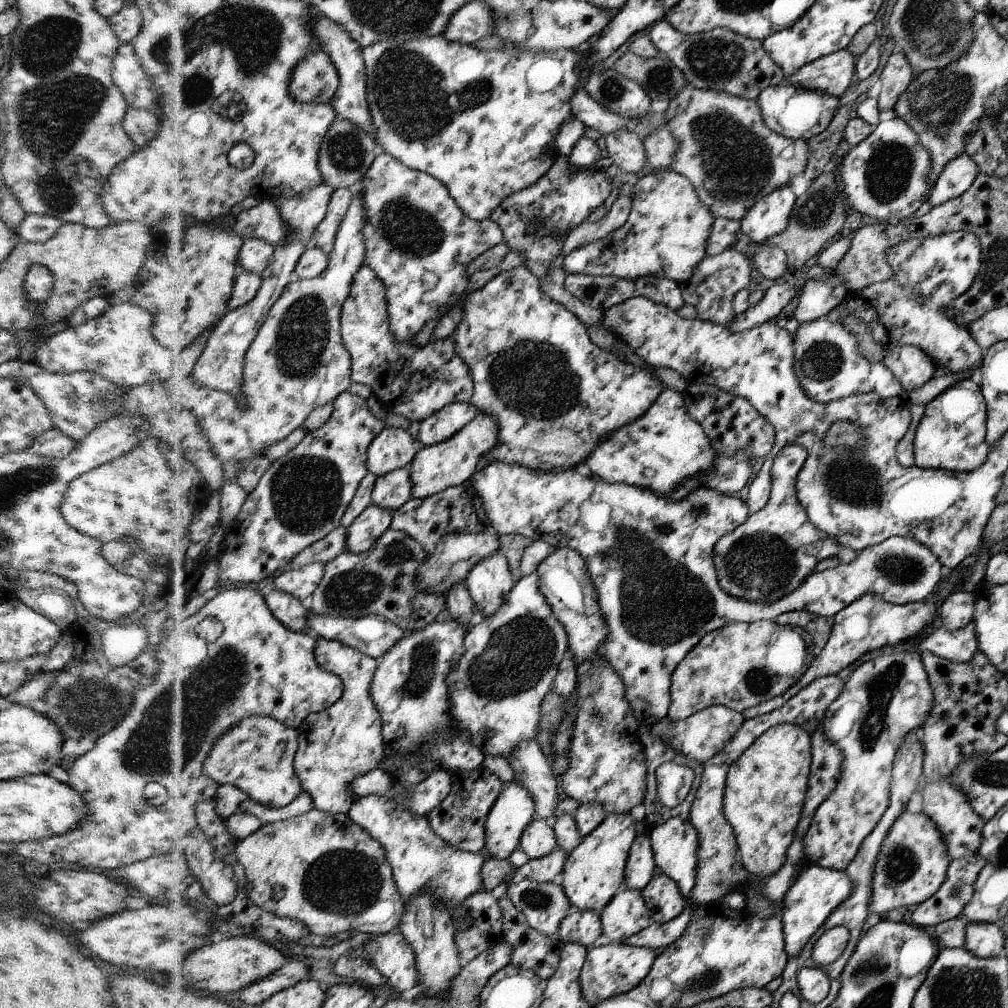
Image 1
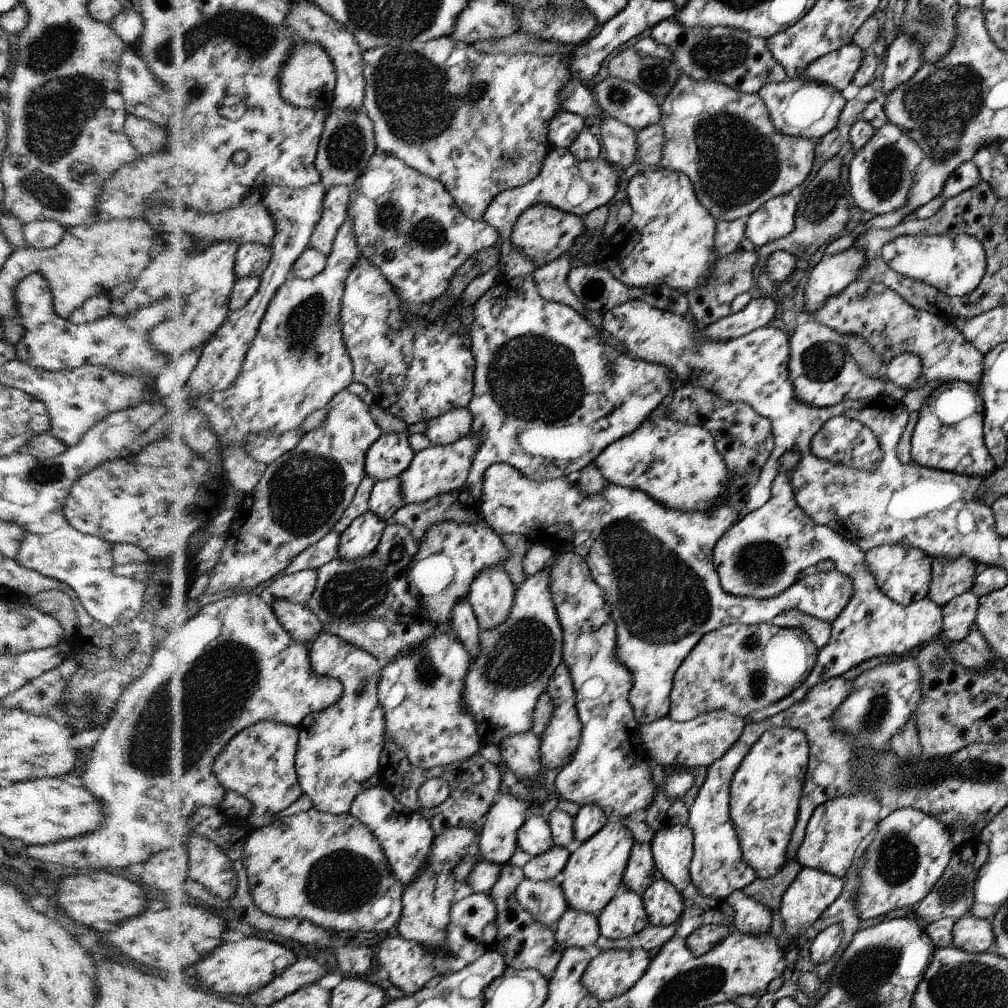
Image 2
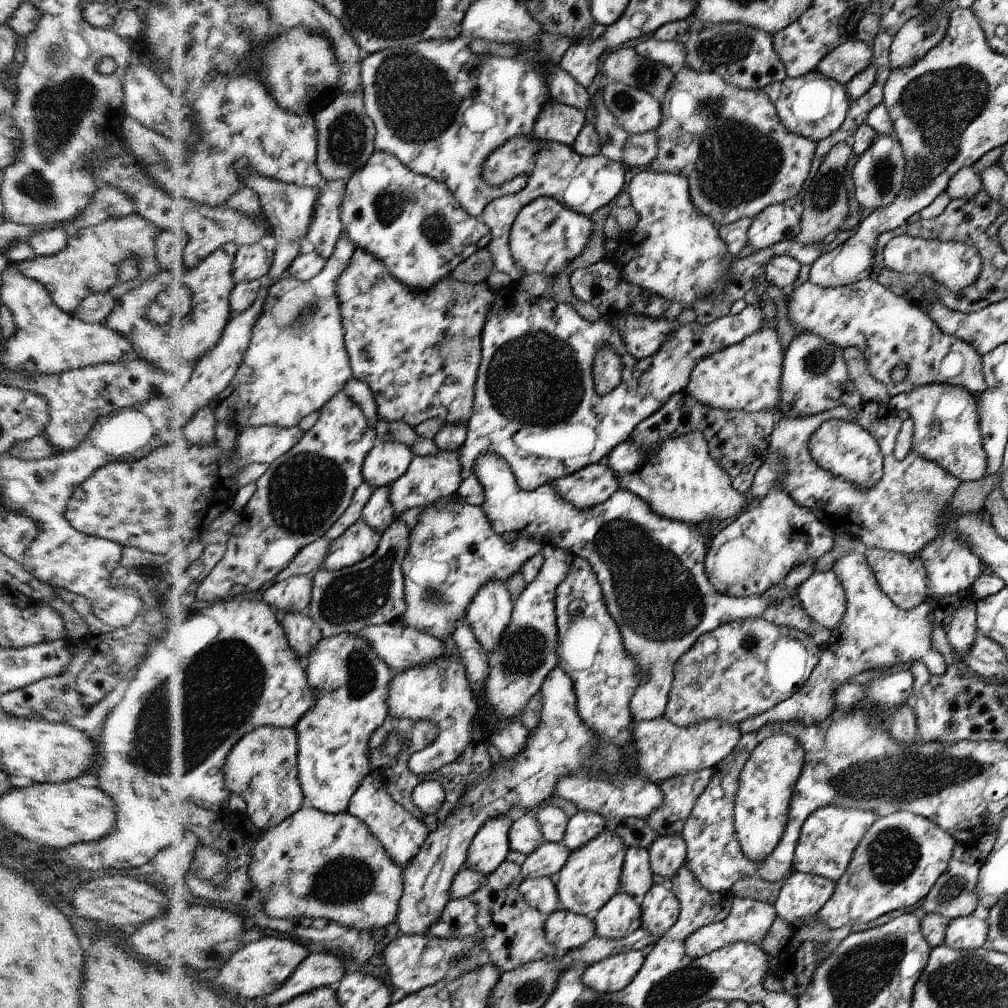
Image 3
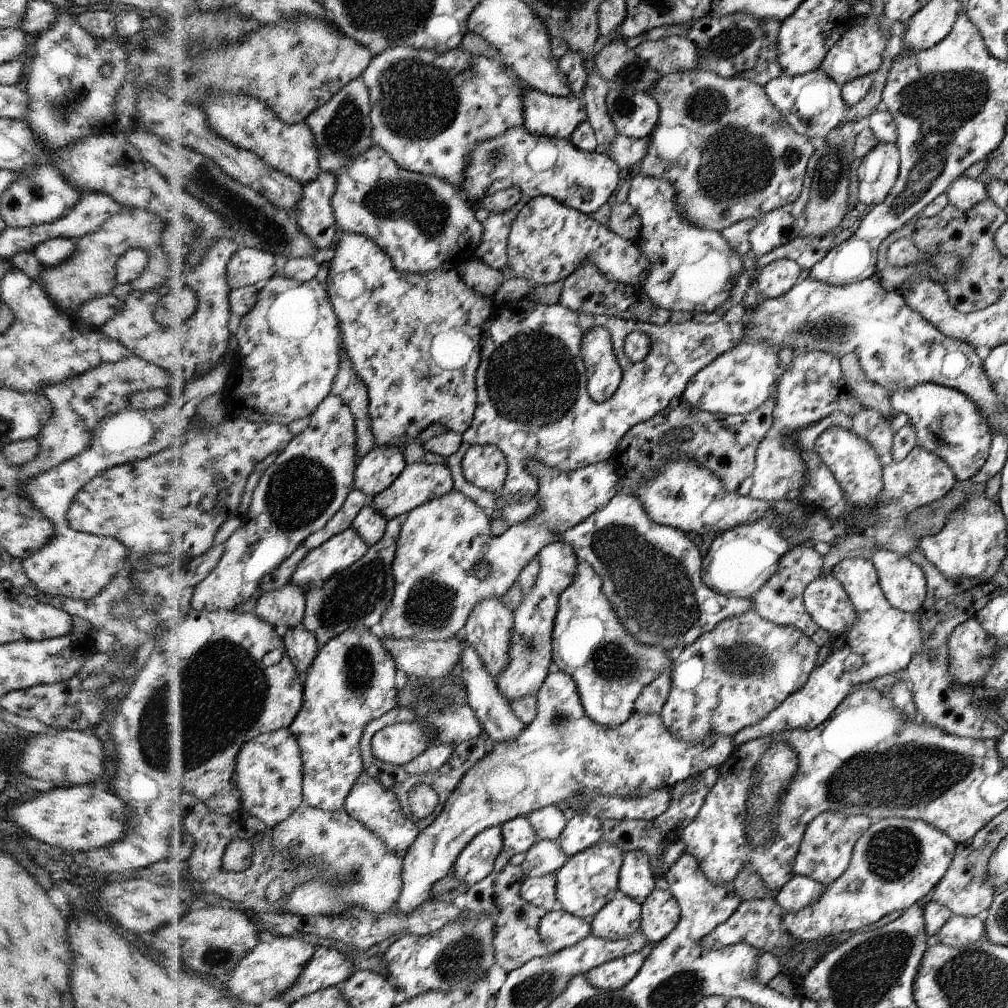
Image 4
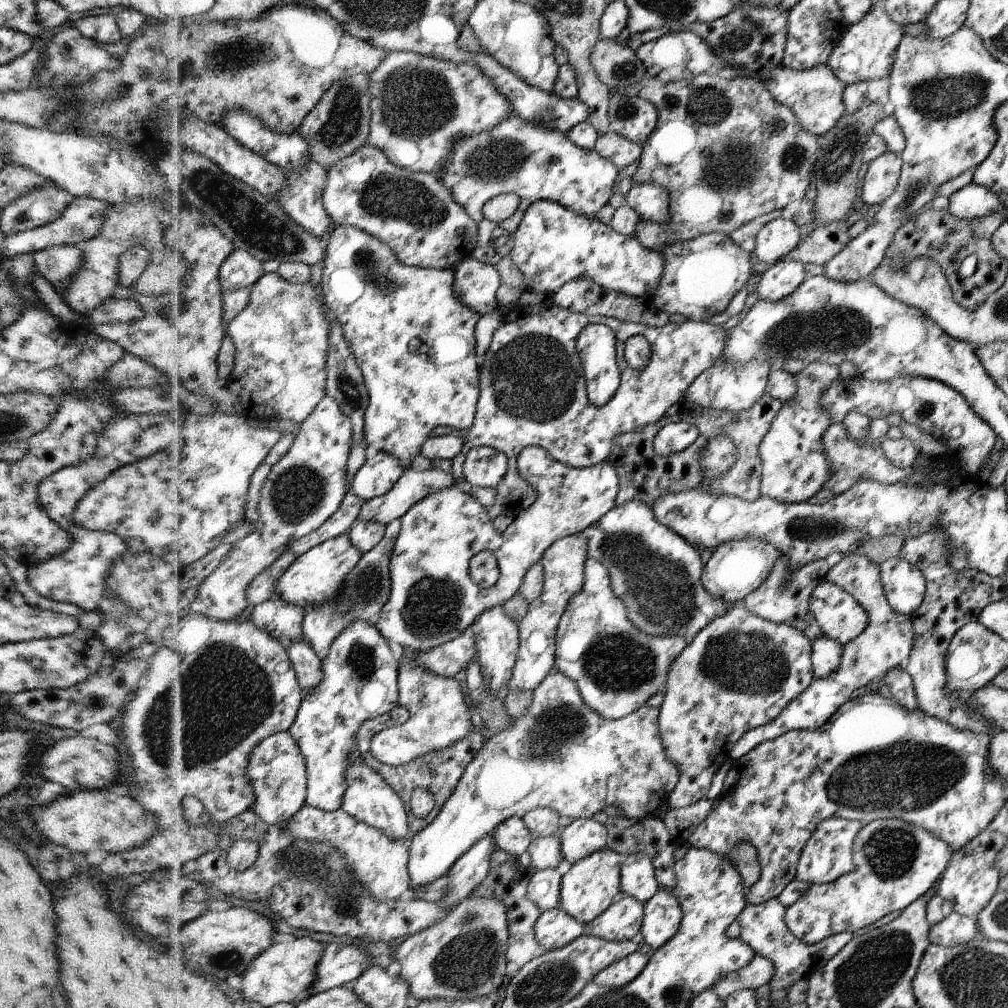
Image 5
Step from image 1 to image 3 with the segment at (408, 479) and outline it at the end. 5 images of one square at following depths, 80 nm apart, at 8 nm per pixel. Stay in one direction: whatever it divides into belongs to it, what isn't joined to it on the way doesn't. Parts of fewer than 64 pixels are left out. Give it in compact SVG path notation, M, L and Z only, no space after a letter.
M391 486L376 490L363 512L366 524L385 533L397 518L391 501Z

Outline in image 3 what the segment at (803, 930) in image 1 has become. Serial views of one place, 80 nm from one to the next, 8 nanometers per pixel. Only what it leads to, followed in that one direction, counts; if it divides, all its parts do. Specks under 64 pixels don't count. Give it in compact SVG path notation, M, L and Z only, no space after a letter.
M792 872L784 880L774 902L778 918L786 919L796 928L816 914L830 900L836 883L832 879L810 873Z

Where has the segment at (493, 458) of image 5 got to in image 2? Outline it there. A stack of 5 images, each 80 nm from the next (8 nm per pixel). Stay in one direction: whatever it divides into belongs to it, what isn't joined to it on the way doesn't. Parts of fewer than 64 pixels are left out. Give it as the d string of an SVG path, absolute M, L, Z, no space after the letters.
M496 463L484 474L480 501L483 519L496 534L521 534L531 543L547 546L558 554L570 550L583 555L590 564L595 581L606 591L606 603L615 619L617 657L634 676L630 701L640 725L658 721L669 713L675 672L705 634L736 622L745 625L768 623L777 614L794 608L832 624L852 596L852 584L845 574L838 572L838 568L828 572L813 571L788 590L769 599L728 594L713 566L712 551L722 534L740 520L736 520L740 500L716 502L705 511L675 511L641 490L612 483L603 493L586 497L578 480L568 482L567 477L543 481L529 479L508 463Z

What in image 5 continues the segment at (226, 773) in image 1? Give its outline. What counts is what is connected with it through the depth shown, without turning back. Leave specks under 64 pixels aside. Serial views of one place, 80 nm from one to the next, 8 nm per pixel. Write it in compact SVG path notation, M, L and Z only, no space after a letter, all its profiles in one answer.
M290 731L278 733L258 745L249 766L252 785L259 800L254 806L263 819L270 824L286 823L302 810L309 797L309 770L307 758L298 740Z

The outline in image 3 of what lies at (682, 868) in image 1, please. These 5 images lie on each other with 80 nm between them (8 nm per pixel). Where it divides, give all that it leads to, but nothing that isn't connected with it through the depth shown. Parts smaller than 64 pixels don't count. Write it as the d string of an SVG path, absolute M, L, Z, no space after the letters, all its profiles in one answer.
M681 832L655 840L651 848L651 867L659 879L668 883L683 868L687 860L687 843Z

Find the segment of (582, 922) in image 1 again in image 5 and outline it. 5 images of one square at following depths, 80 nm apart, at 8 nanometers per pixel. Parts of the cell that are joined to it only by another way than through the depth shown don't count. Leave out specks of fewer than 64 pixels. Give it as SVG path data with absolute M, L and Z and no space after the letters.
M559 907L544 911L535 922L536 940L546 951L566 946L587 933L588 926L572 918Z

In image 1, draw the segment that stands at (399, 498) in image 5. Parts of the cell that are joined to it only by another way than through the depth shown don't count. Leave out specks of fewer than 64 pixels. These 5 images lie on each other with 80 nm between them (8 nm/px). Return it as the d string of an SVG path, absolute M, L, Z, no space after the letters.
M478 413L476 418L464 429L460 429L454 437L435 445L419 448L415 461L410 465L414 499L432 497L443 490L468 484L468 480L476 473L476 465L487 450L495 447L499 441L499 430L496 420L490 415Z

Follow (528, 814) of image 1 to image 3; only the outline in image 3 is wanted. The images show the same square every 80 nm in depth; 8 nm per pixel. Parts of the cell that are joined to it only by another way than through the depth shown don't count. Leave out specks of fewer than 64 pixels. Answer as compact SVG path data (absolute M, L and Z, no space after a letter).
M510 816L486 822L479 830L478 836L471 842L463 868L482 875L494 873L510 850L507 836L512 823Z

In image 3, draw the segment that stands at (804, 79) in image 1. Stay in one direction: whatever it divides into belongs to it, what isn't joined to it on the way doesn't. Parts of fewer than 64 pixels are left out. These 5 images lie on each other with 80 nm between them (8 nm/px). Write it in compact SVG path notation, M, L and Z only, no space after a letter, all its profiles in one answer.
M854 36L831 50L819 62L816 70L820 71L822 76L845 86L872 64L870 58L872 58L872 44Z

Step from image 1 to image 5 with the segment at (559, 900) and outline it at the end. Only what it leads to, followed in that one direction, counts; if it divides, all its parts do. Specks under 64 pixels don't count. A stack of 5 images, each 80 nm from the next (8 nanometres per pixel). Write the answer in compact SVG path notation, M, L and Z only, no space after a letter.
M556 867L534 872L527 886L527 898L535 902L542 913L558 907L562 878Z

